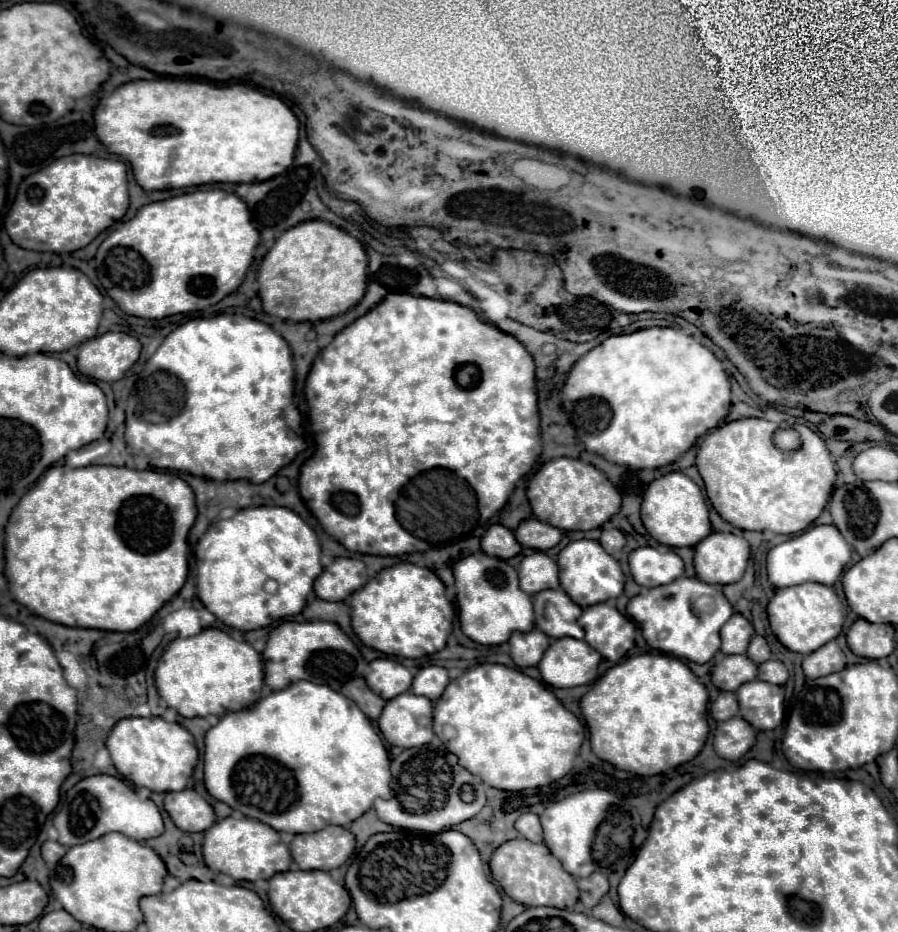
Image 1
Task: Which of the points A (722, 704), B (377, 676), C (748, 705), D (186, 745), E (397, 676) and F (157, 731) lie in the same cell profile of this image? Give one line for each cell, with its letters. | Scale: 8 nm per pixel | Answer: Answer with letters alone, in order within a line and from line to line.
A
B E
C
D F

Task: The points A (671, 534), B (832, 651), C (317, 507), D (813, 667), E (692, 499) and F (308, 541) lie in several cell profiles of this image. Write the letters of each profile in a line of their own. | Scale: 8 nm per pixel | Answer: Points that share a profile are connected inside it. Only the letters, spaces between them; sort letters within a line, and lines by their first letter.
A E
B D
C
F

